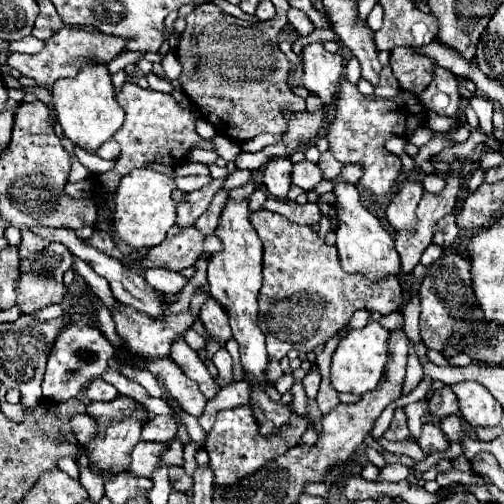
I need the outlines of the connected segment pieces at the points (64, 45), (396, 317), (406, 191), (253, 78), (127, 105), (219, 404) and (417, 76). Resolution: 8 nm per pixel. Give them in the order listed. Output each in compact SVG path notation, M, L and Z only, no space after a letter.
M62 27L56 31L50 39L46 39L46 47L36 53L36 55L24 55L24 53L12 53L8 55L8 65L18 69L22 75L32 77L36 85L40 87L50 87L56 79L62 77L74 77L76 71L86 63L86 61L98 61L98 63L108 63L114 57L122 53L124 39L114 39L112 35L100 35L100 33L90 33L84 29L76 27Z
M394 311L394 313L382 315L382 317L380 317L380 323L382 323L388 331L392 331L392 329L396 329L396 327L402 327L404 319L402 319L402 313L400 313L400 311Z
M404 181L386 209L390 227L398 233L402 229L416 231L416 207L422 199L422 185L418 181Z
M206 3L198 5L186 17L186 29L178 43L178 59L182 63L180 85L184 93L194 101L202 117L216 127L218 135L244 143L260 133L284 133L288 127L288 117L284 117L284 113L306 111L304 99L298 97L288 85L288 59L278 49L278 31L288 23L286 11L288 7L282 7L282 3L278 3L278 13L274 19L252 23L228 15L218 7Z
M126 81L122 89L116 91L116 101L124 109L126 119L122 129L114 135L120 143L120 155L114 161L114 167L106 173L92 175L92 197L98 201L110 201L118 187L118 181L124 173L132 171L132 167L148 167L152 163L174 165L174 161L184 159L190 149L213 149L216 151L216 136L211 140L204 140L196 133L196 121L200 119L198 111L182 109L170 93L158 93L152 89L142 89L136 83Z
M244 379L238 381L238 383L234 383L234 385L228 385L228 387L224 387L224 389L220 389L218 395L208 401L208 405L206 405L206 409L204 409L204 411L206 411L204 417L198 419L200 425L202 425L202 429L204 429L204 431L210 431L210 429L214 427L216 413L218 413L220 409L226 409L228 405L242 405L242 403L246 401L246 397L250 395L250 391L252 391L252 385L246 383Z
M396 47L390 57L390 67L400 85L408 91L418 93L432 81L434 63L410 47Z

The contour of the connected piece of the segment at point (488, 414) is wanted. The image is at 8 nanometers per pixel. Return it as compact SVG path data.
M462 381L452 385L452 391L458 397L462 417L472 427L494 427L500 423L502 405L496 403L486 387L474 381Z

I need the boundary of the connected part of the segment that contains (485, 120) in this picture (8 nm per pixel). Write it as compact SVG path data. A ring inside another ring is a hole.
M476 95L470 101L470 105L472 105L472 109L476 111L476 115L480 119L480 129L486 135L490 135L494 131L494 127L492 127L492 111L494 111L494 105L492 105L492 101L488 101L484 95Z

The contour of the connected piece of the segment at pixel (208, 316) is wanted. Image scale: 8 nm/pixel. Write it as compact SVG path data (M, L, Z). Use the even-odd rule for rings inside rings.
M212 297L206 299L206 303L200 309L200 319L208 329L210 337L220 339L222 343L226 343L232 337L232 331L228 325L228 311L224 311L224 307L216 299Z

